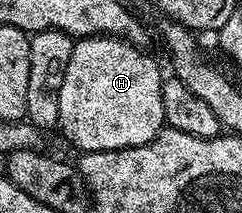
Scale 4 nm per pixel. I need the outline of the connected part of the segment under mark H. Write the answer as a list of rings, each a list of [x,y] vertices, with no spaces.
[[[113,36],[76,39],[73,54],[69,54],[69,66],[65,66],[65,82],[61,82],[59,128],[69,143],[79,147],[80,153],[145,146],[163,131],[165,106],[161,102],[161,90],[165,76],[159,73],[158,62],[143,52],[146,51],[142,47]]]

